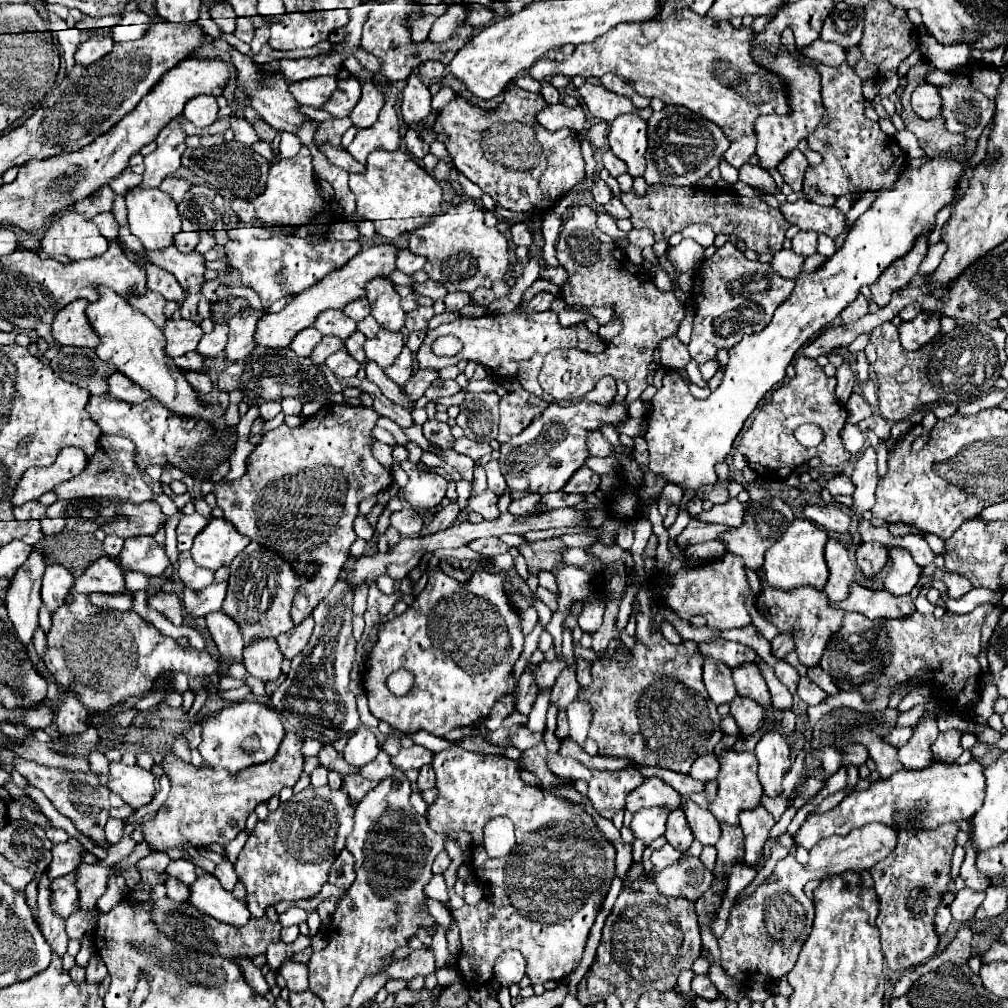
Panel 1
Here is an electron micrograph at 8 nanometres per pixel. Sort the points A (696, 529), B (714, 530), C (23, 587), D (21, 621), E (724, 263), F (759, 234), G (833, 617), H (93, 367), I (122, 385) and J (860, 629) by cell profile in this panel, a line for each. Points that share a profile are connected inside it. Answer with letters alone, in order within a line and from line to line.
A B
C D
E
F
G
H
I
J

